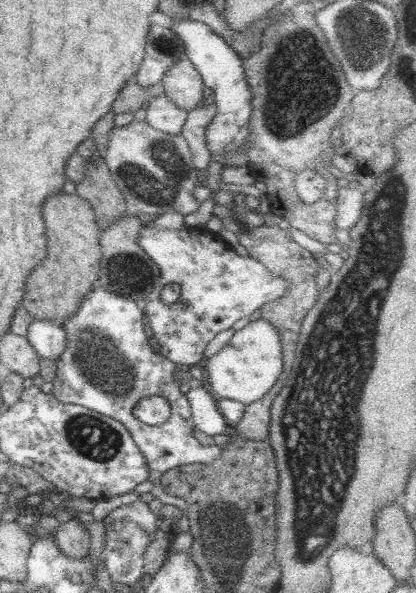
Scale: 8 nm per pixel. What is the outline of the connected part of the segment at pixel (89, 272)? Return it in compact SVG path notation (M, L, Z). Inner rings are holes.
M58 191L48 197L42 207L48 237L48 255L44 263L36 267L26 279L24 301L28 313L36 320L50 320L63 324L66 318L74 315L80 302L99 284L100 261L102 255L99 244L99 229L91 205L78 194Z

